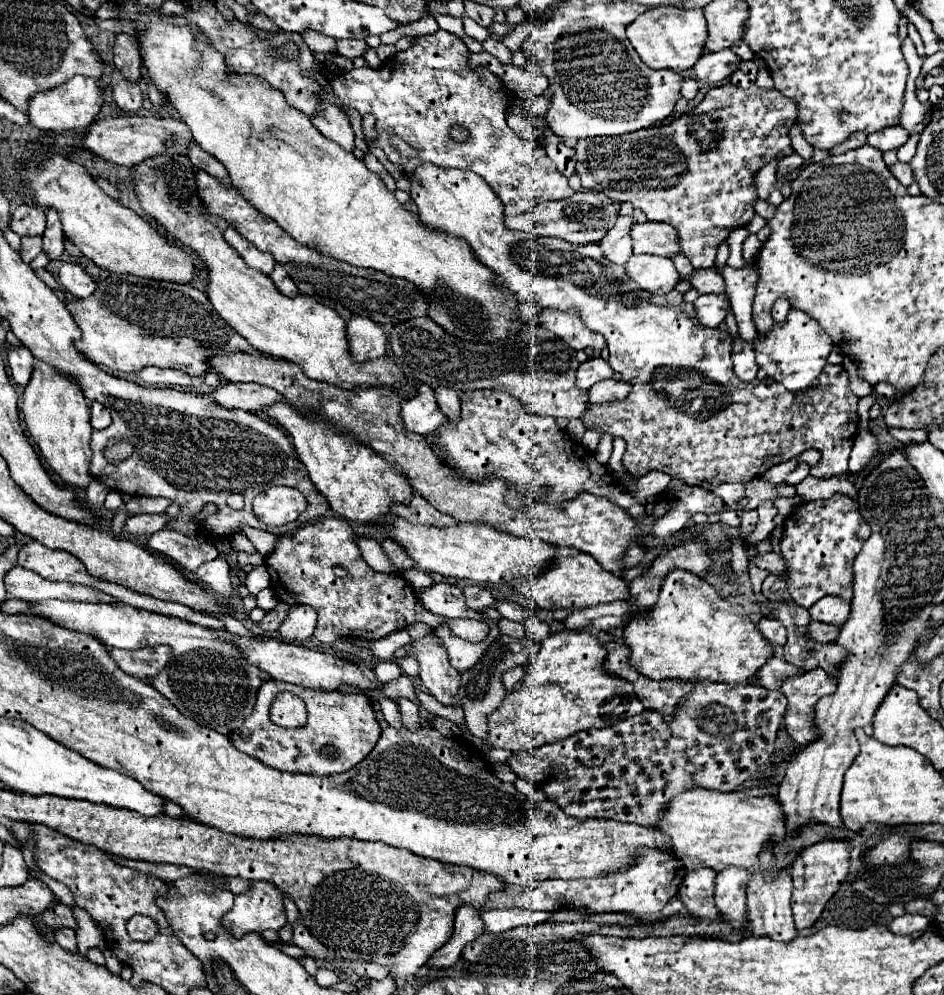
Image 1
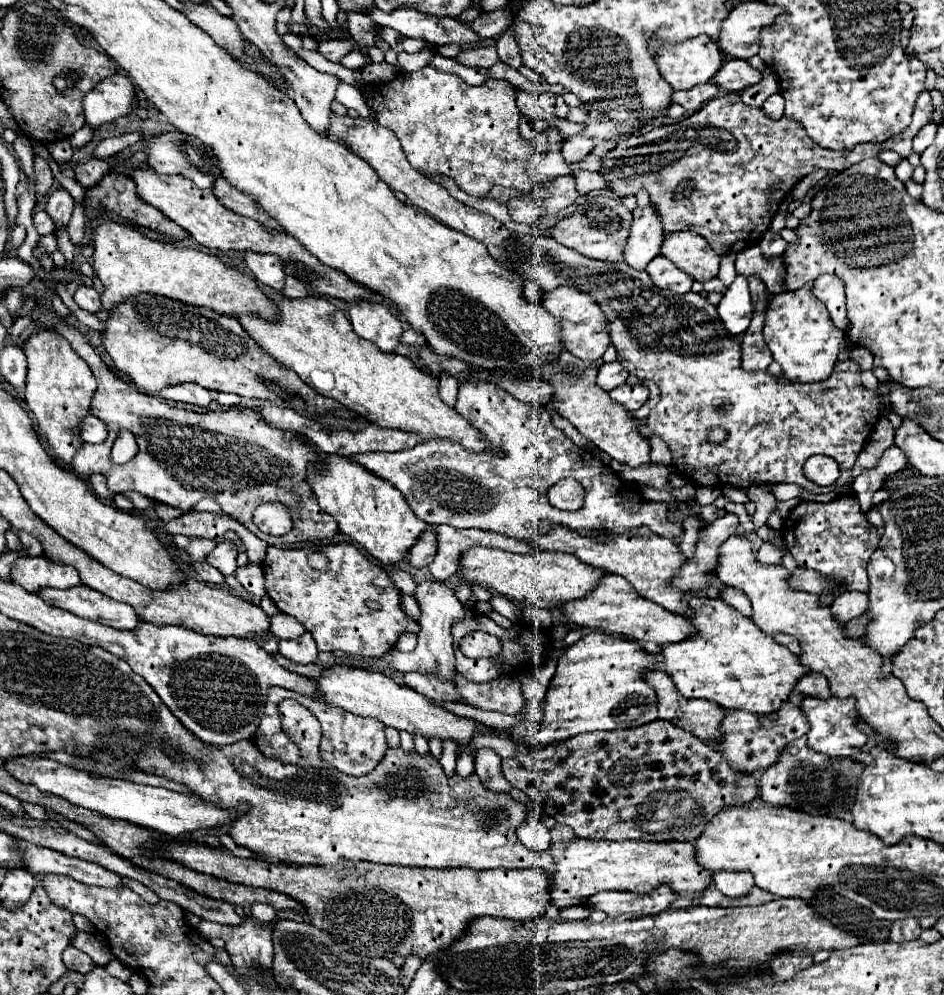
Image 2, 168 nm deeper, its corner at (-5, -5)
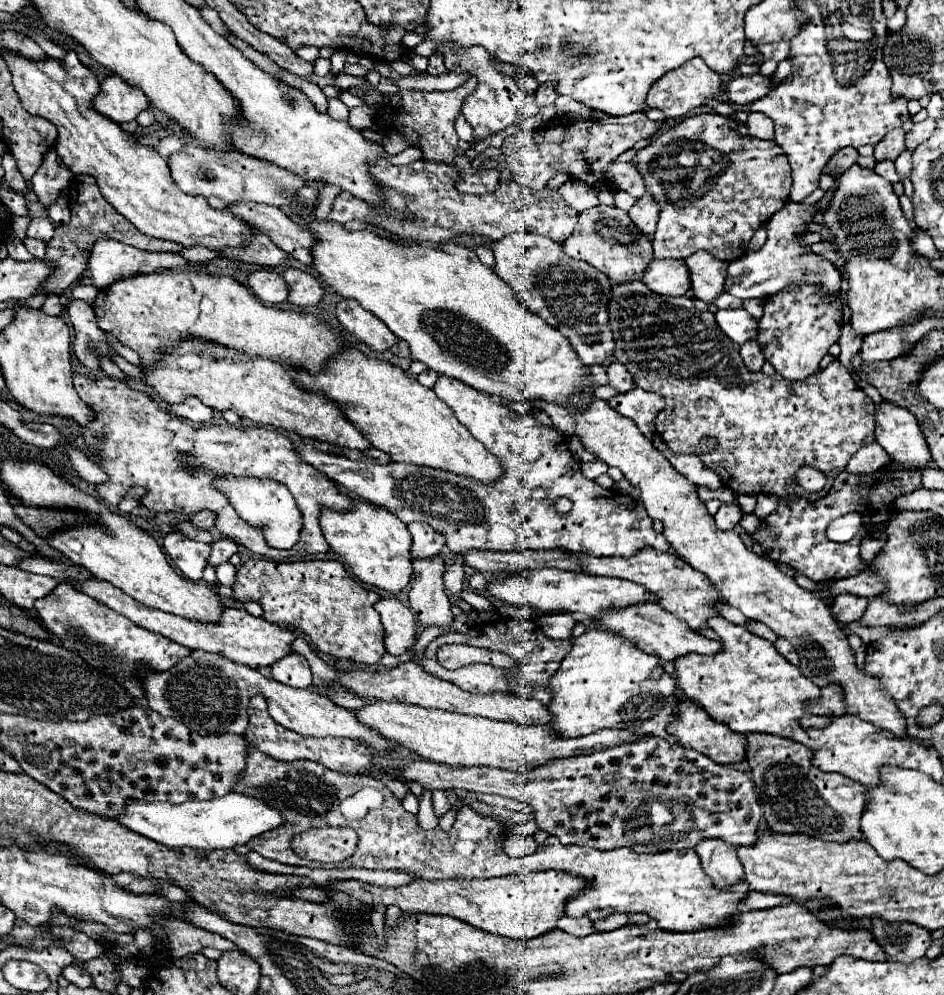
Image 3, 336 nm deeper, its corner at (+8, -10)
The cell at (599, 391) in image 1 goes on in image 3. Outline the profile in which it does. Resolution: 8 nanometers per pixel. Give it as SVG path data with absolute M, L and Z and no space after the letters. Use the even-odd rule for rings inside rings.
M633 388L625 394L613 396L607 404L621 416L631 418L649 440L655 438L653 418L665 406L665 402L663 402L663 398L659 398L659 394L651 394L641 388Z

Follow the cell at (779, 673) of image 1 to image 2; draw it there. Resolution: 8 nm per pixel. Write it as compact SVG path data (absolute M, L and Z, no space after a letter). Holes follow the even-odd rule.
M810 673L808 677L802 677L796 685L796 689L790 695L790 701L794 705L800 705L804 701L804 697L832 697L830 689L828 689L828 679L824 675L818 673Z

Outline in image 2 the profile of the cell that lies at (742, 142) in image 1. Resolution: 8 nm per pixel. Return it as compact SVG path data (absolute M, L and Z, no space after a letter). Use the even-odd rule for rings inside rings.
M728 93L708 101L700 111L680 123L654 127L646 135L642 133L620 141L618 147L604 157L604 169L600 169L600 175L610 183L618 197L628 197L638 193L638 189L646 189L650 193L650 203L662 217L666 233L694 231L702 235L718 255L726 255L730 249L732 253L738 253L740 249L748 249L748 245L758 245L776 215L778 205L802 177L816 169L840 173L850 165L860 163L864 157L876 157L882 149L886 147L876 143L860 143L850 151L822 149L812 143L802 125L790 117L784 115L782 119L772 121L760 109L740 103L738 93Z

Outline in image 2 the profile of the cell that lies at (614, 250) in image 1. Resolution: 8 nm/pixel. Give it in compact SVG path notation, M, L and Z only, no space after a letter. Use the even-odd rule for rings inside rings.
M652 205L636 207L630 237L628 237L628 245L626 245L626 251L624 251L624 261L634 269L646 269L646 265L660 253L662 243L664 243L664 229L660 225L660 215L656 213L656 209Z

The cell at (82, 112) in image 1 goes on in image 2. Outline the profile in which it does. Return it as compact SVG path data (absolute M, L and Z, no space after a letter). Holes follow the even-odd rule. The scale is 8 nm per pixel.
M112 75L100 81L84 97L86 123L92 125L92 129L96 129L118 117L126 117L132 111L134 99L136 99L134 83L126 75Z

